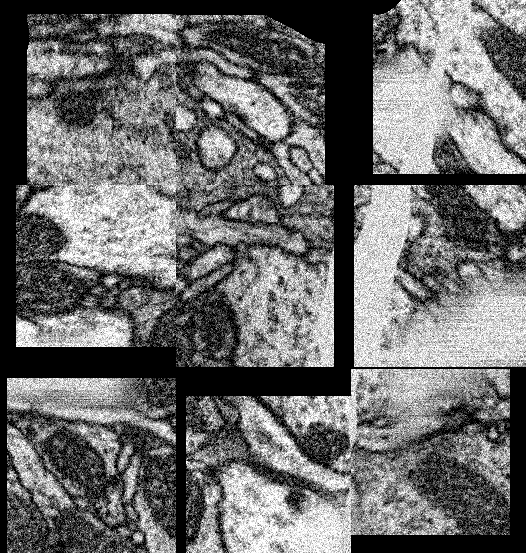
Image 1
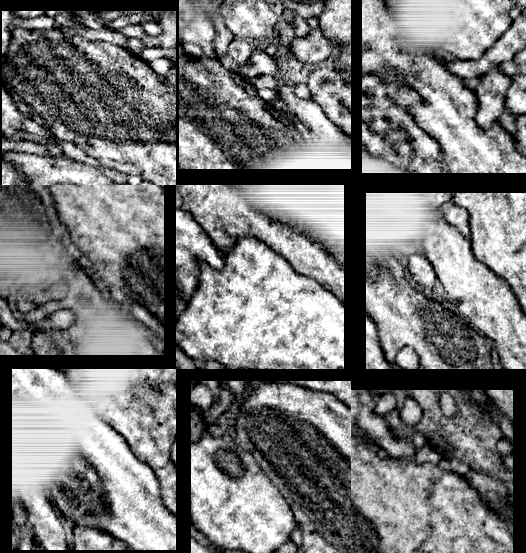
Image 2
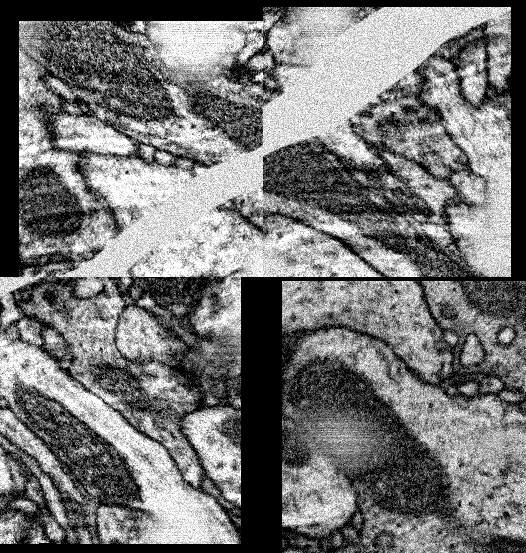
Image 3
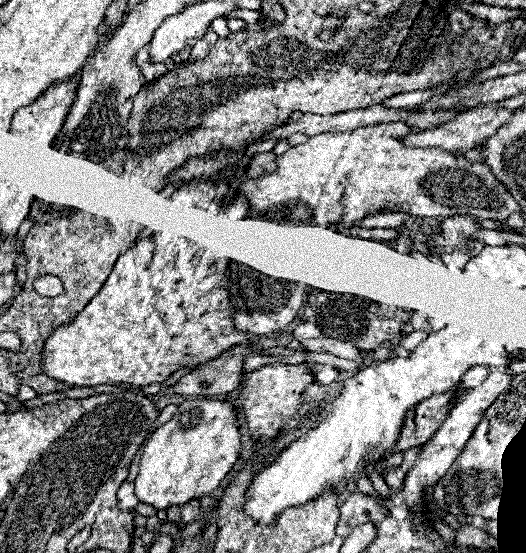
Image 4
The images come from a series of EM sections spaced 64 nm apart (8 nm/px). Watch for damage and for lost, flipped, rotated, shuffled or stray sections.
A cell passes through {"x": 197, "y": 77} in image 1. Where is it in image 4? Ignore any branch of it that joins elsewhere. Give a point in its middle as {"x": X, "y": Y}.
{"x": 183, "y": 30}

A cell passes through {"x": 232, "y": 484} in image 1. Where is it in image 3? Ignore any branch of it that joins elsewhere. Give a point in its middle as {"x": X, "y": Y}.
{"x": 296, "y": 489}

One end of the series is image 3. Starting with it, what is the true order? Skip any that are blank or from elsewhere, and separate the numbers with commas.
3, 2, 4, 1

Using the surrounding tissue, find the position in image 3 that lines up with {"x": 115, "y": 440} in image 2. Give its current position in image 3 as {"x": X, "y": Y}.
{"x": 119, "y": 418}

